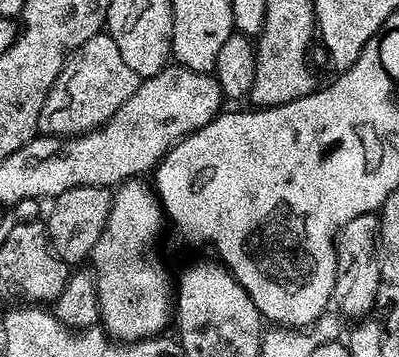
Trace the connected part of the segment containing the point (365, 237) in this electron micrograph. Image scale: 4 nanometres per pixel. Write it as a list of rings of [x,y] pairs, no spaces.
[[[376,212],[362,214],[346,222],[335,236],[335,284],[333,285],[333,307],[340,316],[359,321],[376,310],[379,299],[379,215]]]

